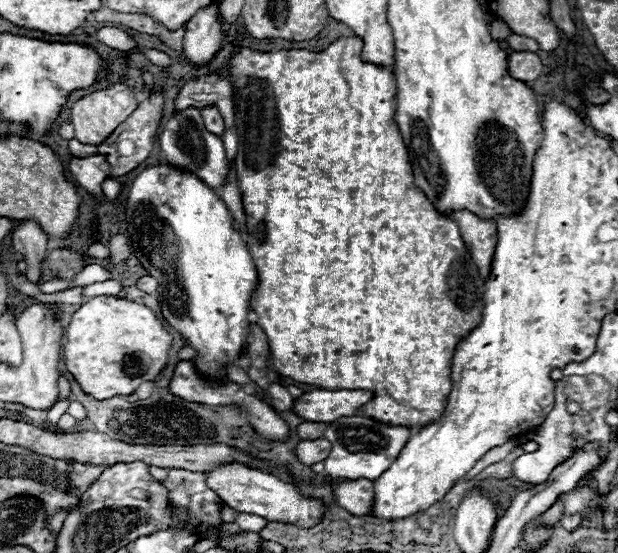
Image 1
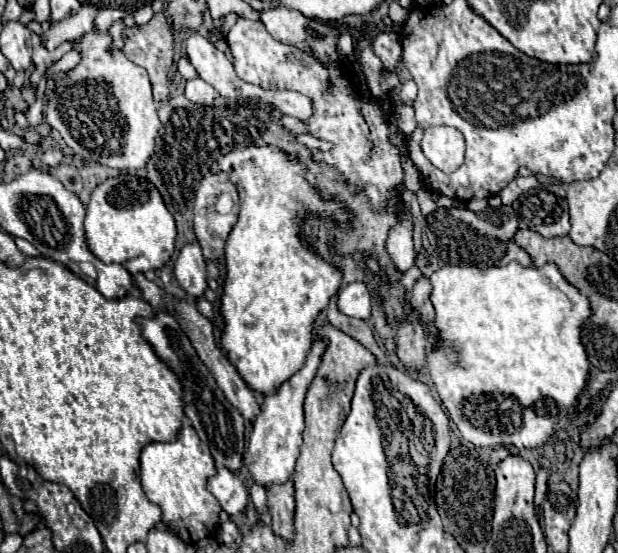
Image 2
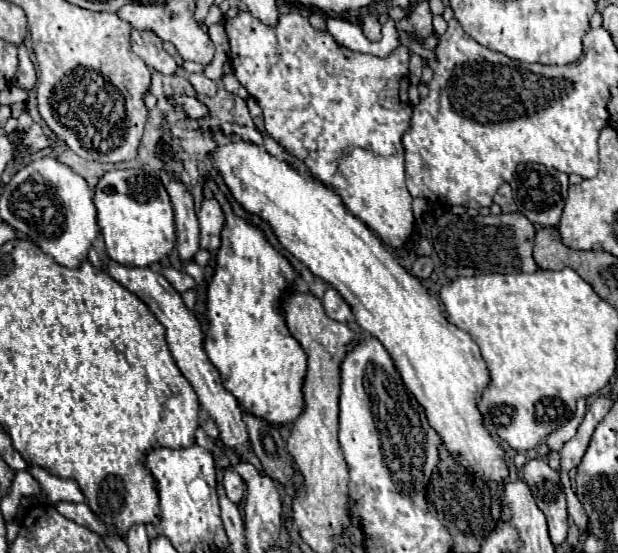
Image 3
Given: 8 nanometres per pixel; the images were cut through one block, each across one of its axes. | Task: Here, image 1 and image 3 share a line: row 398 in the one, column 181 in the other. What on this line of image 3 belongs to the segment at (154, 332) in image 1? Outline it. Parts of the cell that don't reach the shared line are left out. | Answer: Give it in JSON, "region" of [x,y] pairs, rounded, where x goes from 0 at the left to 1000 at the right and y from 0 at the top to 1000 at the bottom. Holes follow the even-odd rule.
{"region":[[[288,174],[288,177],[282,177],[282,188],[294,192],[301,199],[301,206],[307,210],[307,217],[324,217],[324,213],[330,213],[337,206],[337,195],[320,177]]]}

